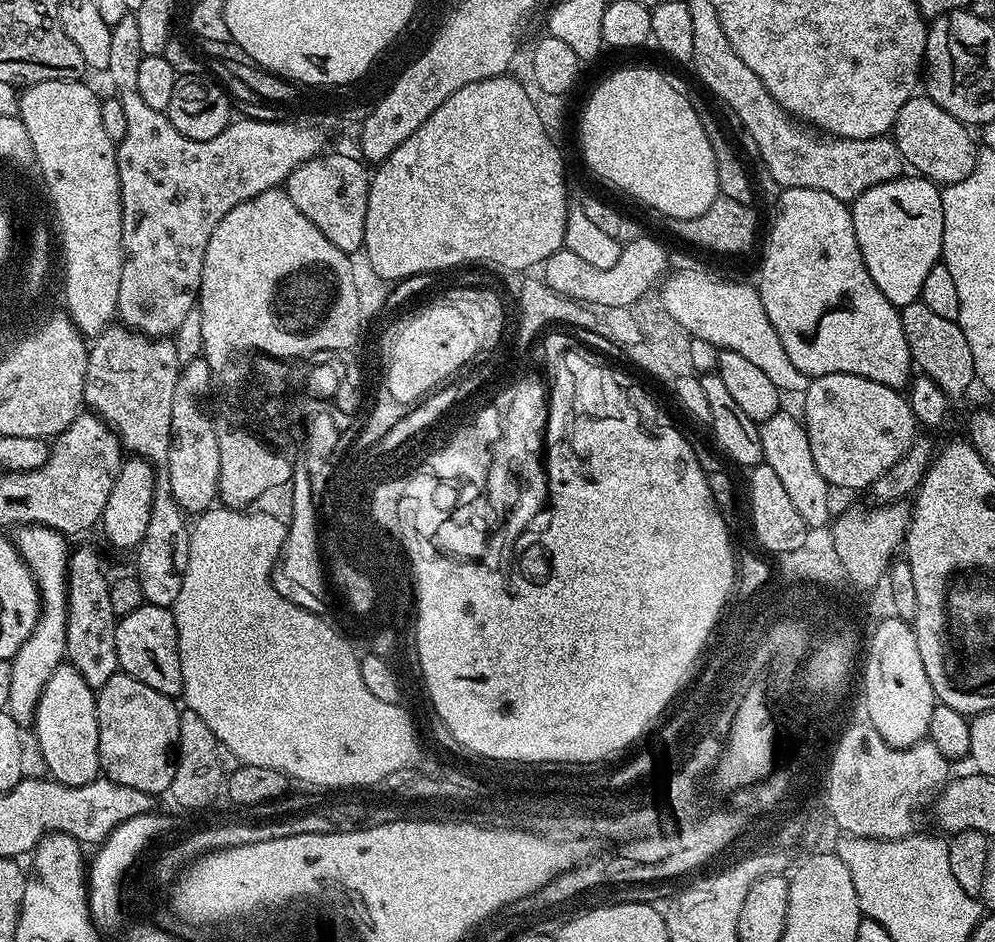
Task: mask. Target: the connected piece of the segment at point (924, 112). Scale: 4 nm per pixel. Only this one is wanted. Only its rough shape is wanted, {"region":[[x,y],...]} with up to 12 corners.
{"region":[[928,95],[898,110],[905,165],[937,186],[974,170],[969,125]]}

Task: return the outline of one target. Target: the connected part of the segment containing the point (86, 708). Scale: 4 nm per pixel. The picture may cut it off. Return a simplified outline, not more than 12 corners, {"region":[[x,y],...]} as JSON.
{"region":[[71,664],[50,674],[36,744],[51,779],[101,775],[96,692]]}

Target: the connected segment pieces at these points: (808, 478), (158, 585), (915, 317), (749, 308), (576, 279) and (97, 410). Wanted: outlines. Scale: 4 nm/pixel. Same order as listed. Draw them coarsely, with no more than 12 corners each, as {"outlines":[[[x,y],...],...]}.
{"outlines":[[[801,419],[759,425],[763,463],[808,527],[832,520],[832,490]],[[164,474],[135,549],[145,601],[171,608],[190,531]],[[930,306],[899,314],[913,365],[950,398],[977,383],[957,321]],[[680,268],[658,299],[691,339],[742,354],[781,393],[790,362],[753,285]],[[648,234],[606,270],[559,248],[542,265],[558,294],[605,310],[639,305],[665,279]],[[107,326],[84,404],[164,466],[181,369],[171,339]]]}

